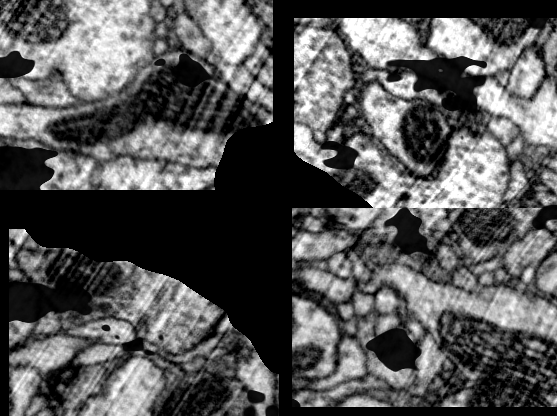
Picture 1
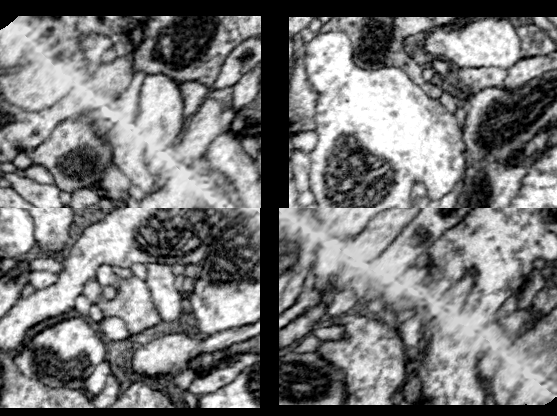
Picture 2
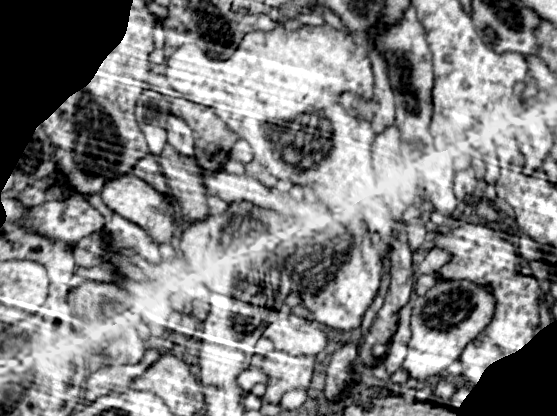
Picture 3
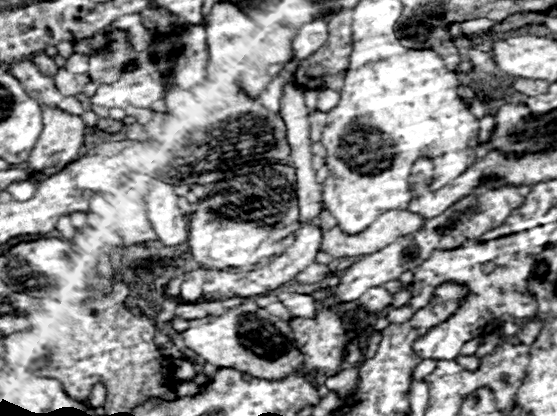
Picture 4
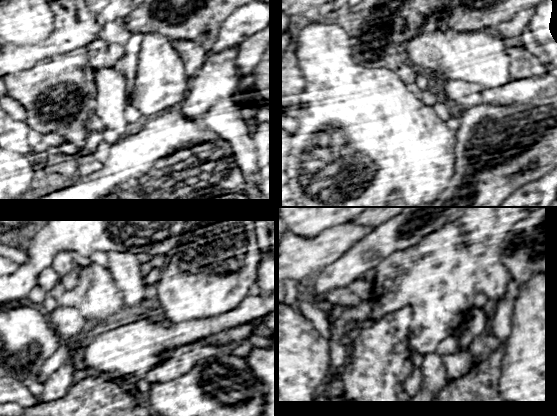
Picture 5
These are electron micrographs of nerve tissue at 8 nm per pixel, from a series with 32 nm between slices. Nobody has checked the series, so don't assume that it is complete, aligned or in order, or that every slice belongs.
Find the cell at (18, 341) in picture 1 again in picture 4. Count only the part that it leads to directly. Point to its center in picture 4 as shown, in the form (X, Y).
(230, 30)

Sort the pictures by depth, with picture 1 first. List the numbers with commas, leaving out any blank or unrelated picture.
1, 5, 2, 3, 4

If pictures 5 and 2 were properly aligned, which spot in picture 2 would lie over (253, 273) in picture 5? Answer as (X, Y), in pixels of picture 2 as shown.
(307, 262)

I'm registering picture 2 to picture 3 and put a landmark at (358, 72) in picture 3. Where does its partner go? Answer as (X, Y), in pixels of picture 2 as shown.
(443, 174)

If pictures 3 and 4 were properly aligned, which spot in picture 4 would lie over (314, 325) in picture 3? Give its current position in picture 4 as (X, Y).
(185, 222)

